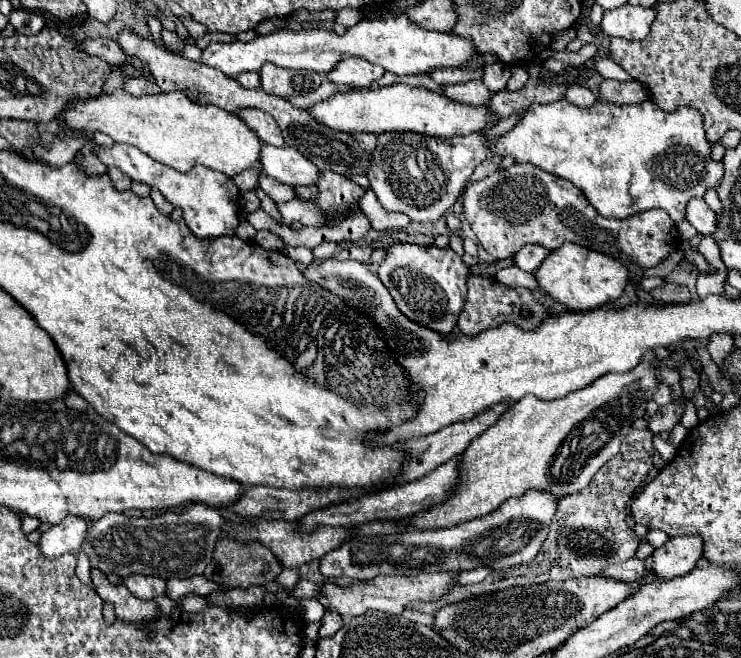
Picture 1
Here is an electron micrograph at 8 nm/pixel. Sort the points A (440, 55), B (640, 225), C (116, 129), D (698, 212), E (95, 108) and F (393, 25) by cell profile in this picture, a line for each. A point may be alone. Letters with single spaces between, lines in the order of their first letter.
A F
B
C E
D

